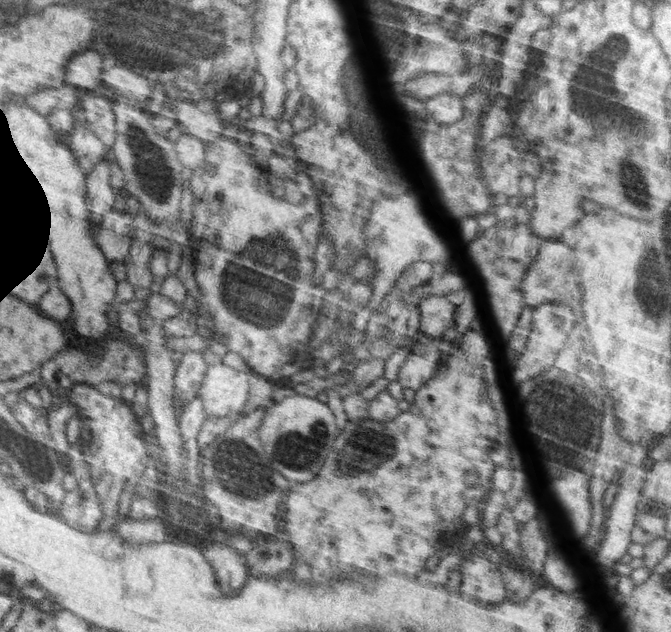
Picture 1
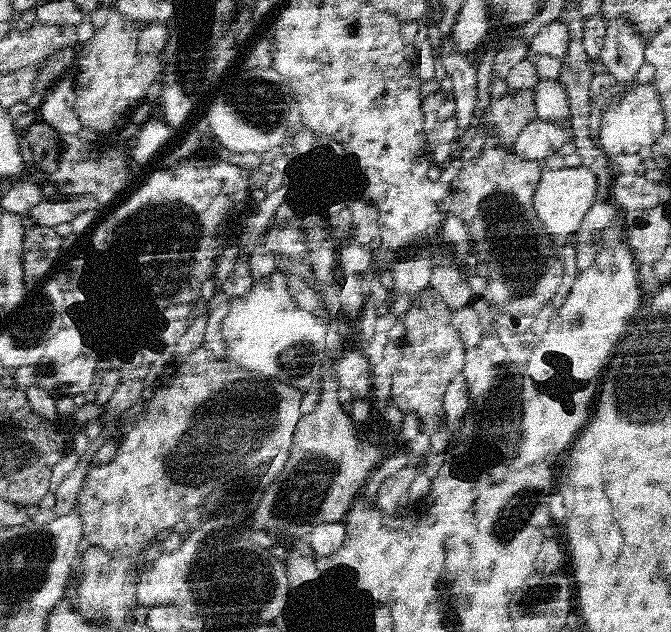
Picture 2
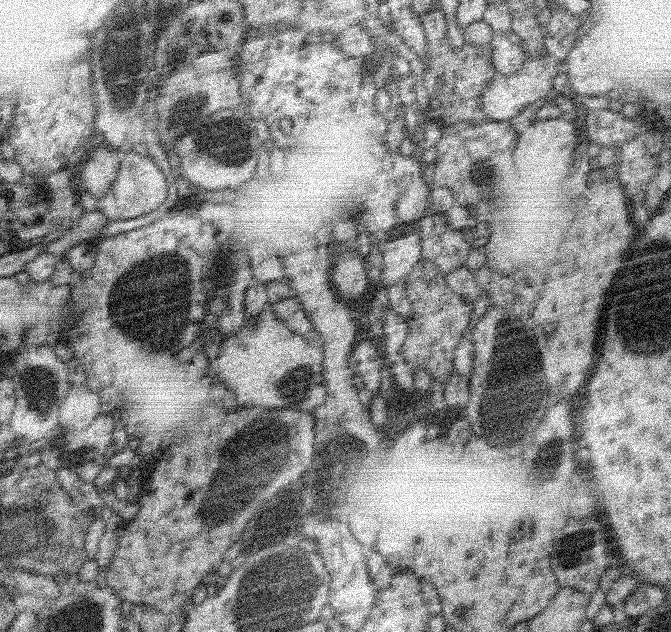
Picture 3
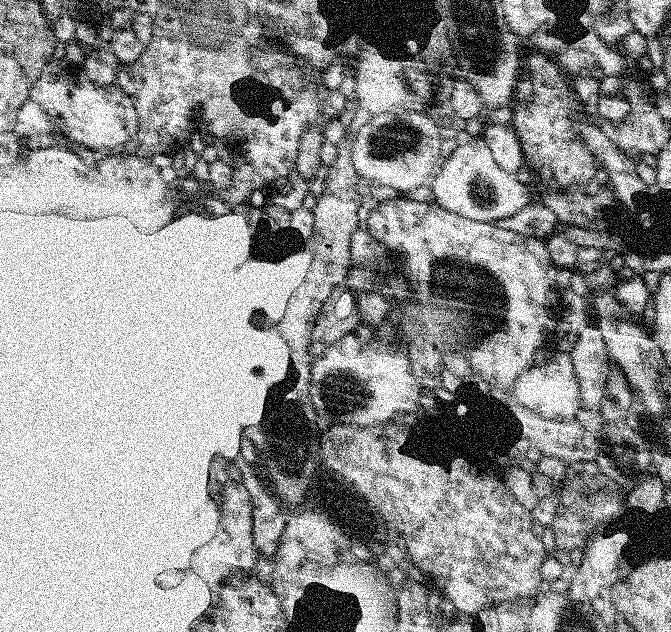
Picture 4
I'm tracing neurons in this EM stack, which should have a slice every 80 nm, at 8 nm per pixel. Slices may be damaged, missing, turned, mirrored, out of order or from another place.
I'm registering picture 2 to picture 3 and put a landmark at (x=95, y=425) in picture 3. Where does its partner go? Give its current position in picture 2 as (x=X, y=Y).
(x=81, y=361)

